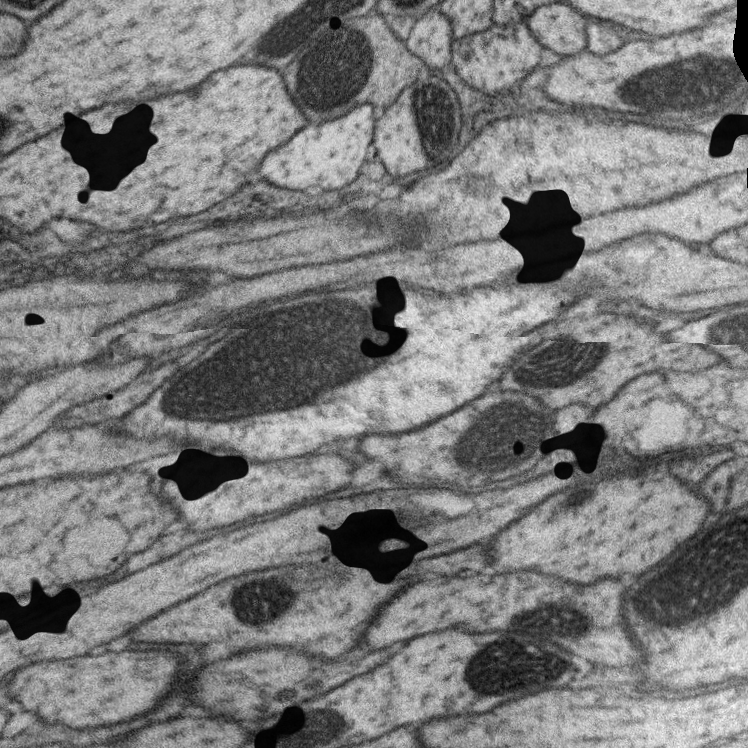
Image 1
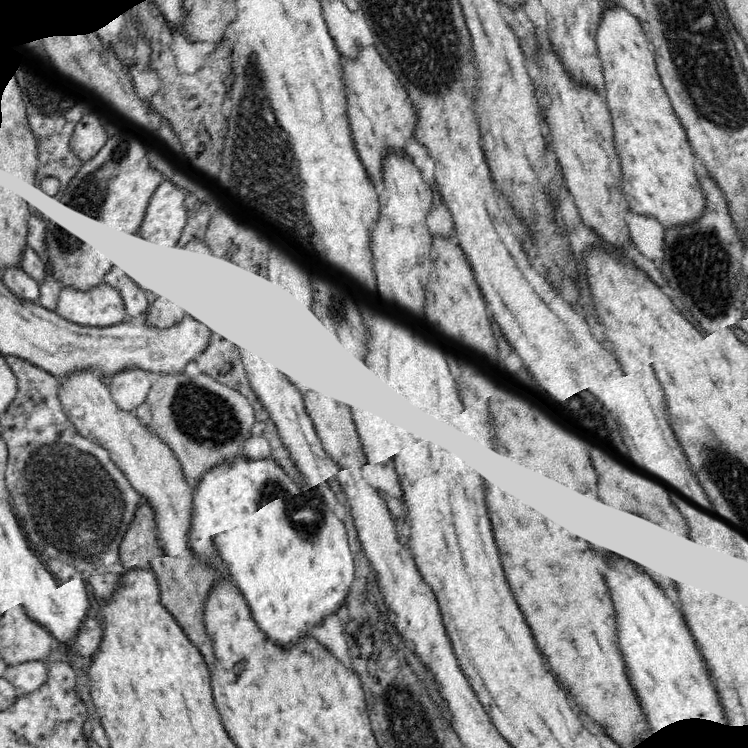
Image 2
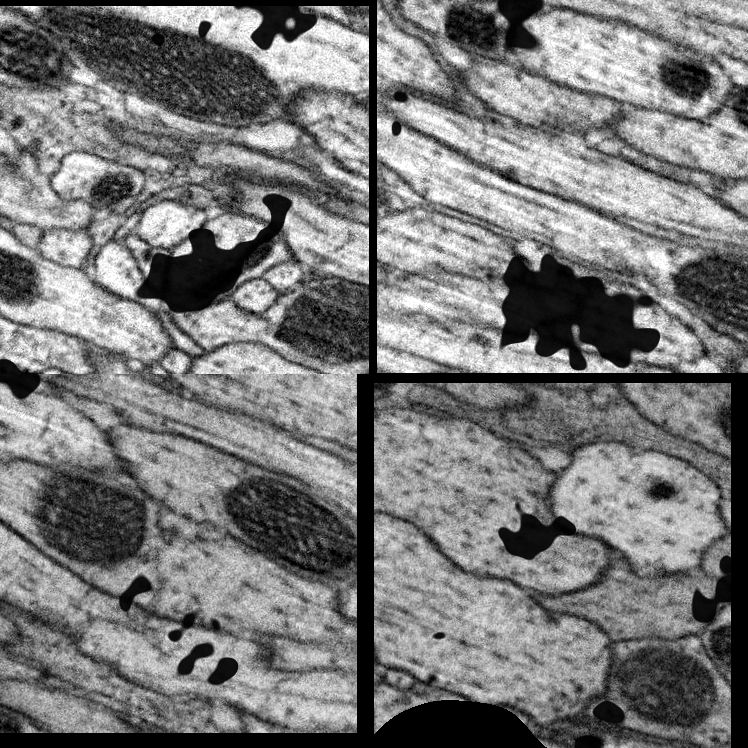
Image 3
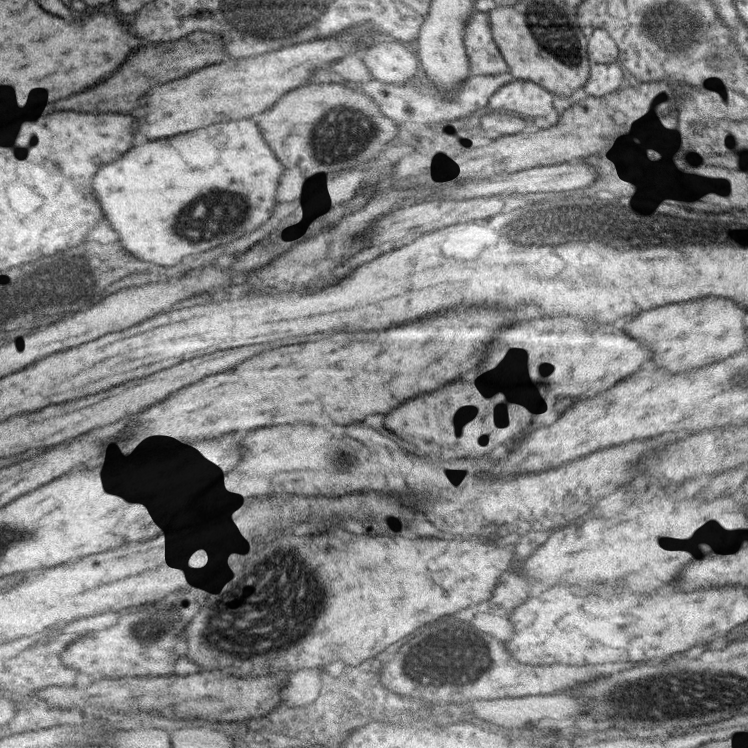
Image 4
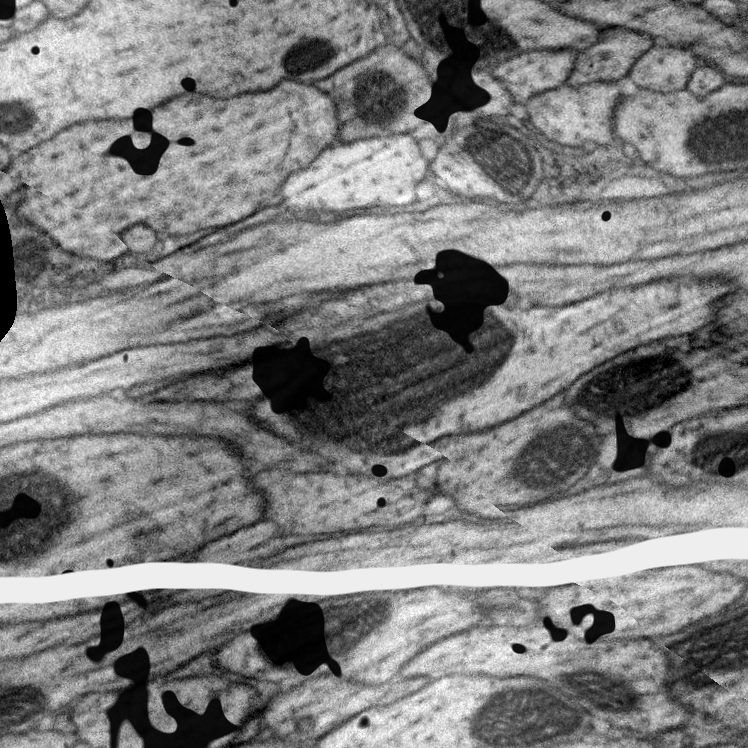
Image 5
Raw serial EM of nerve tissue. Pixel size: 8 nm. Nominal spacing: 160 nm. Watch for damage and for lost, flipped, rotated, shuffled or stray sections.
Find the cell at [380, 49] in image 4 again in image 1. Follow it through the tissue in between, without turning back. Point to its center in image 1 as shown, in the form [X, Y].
[430, 38]

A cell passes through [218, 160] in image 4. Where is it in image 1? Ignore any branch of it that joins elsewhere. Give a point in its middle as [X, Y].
[334, 155]

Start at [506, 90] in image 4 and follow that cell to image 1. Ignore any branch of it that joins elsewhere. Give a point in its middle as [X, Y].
[491, 61]

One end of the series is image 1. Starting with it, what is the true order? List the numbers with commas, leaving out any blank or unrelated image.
1, 5, 3, 2, 4

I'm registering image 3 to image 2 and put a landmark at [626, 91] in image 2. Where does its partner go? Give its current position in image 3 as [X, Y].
[685, 104]

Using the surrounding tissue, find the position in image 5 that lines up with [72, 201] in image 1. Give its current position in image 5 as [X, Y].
[138, 198]

